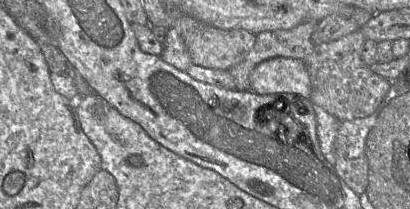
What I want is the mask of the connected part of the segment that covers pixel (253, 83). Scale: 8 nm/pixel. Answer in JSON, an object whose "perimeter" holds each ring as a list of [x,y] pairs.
{"perimeter":[[[275,57],[259,63],[250,74],[250,89],[257,94],[311,96],[311,82],[303,60]]]}

